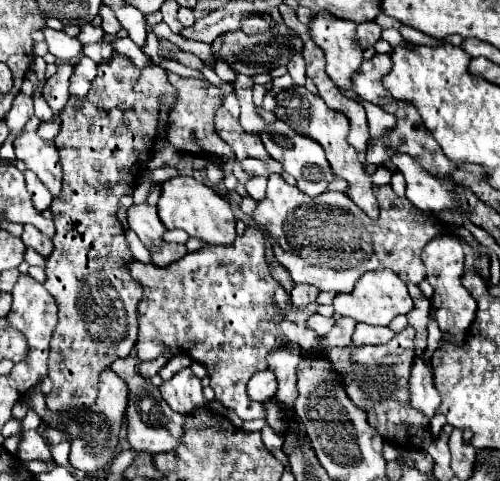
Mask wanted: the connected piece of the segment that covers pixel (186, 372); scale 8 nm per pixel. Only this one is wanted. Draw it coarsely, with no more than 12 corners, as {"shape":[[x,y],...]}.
{"shape":[[178,371],[160,385],[174,411],[184,415],[208,407],[202,383],[190,371]]}

